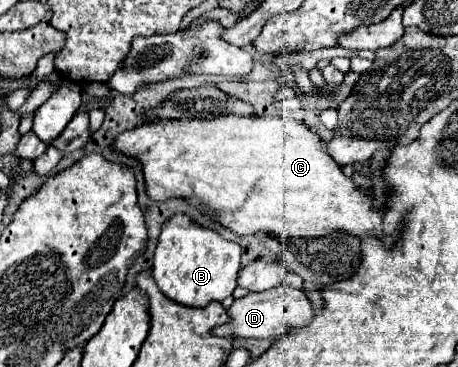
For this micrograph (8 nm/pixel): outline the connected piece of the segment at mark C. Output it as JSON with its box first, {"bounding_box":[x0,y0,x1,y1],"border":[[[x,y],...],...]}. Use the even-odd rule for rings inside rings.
{"bounding_box":[114,115,382,239],"border":[[[228,115],[228,117],[214,117],[214,119],[184,119],[184,121],[168,121],[168,119],[156,119],[152,123],[146,123],[142,127],[136,127],[132,131],[124,131],[116,137],[114,147],[126,155],[132,155],[136,159],[142,161],[144,165],[144,179],[146,179],[146,191],[150,195],[150,199],[154,201],[164,201],[170,197],[186,197],[192,201],[192,205],[200,207],[202,211],[212,211],[216,215],[216,219],[232,229],[238,235],[254,235],[258,231],[264,231],[268,235],[280,235],[284,239],[290,237],[322,237],[326,233],[332,231],[346,231],[350,235],[382,235],[382,209],[374,211],[372,209],[372,197],[366,195],[364,191],[360,191],[354,181],[350,177],[346,177],[342,173],[342,169],[336,165],[336,161],[324,151],[324,143],[320,141],[320,137],[316,133],[312,133],[306,125],[292,121],[292,119],[284,119],[284,117],[238,117],[238,115]]]}

